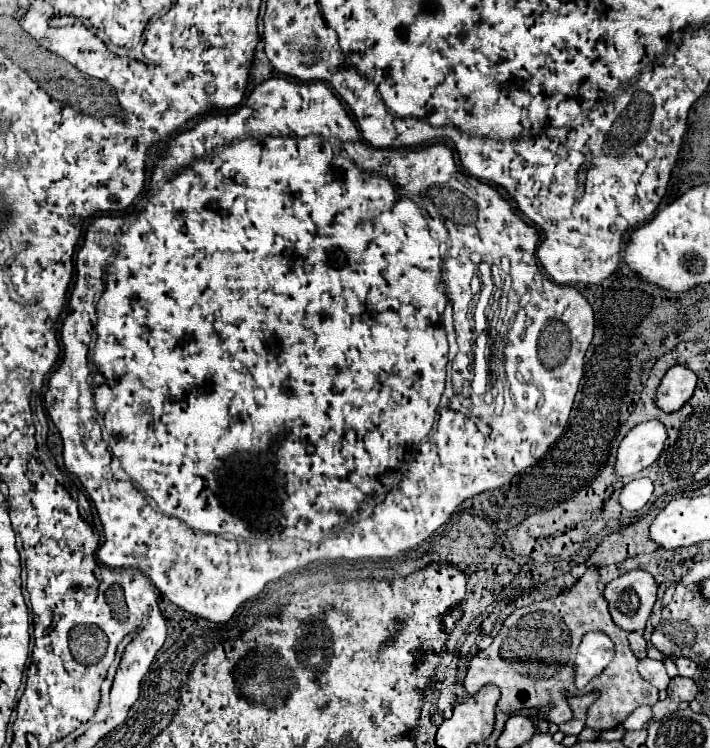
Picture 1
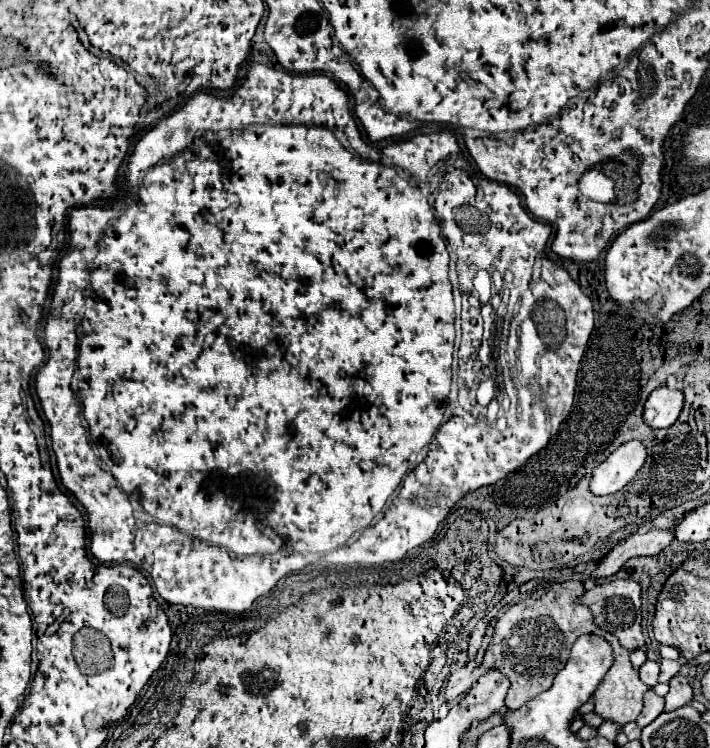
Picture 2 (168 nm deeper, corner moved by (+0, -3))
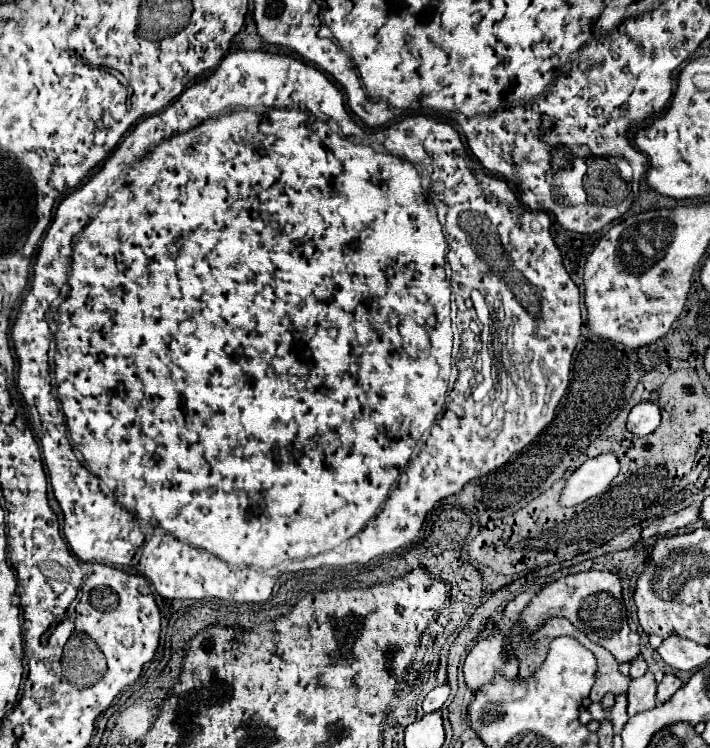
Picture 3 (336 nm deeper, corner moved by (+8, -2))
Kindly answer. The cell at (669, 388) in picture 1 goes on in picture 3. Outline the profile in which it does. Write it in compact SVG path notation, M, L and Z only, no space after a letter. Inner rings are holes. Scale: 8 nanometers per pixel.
M640 402L628 414L628 430L636 436L648 436L660 424L662 410L654 402Z

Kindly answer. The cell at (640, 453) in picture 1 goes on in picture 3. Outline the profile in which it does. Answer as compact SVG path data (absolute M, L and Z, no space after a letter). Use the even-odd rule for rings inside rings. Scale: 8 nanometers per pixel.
M614 452L600 454L586 460L566 482L560 504L576 506L592 496L600 496L608 490L610 482L620 474L620 460Z

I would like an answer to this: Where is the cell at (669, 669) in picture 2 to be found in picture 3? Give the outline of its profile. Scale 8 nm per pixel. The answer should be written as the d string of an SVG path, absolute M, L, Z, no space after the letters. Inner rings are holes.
M648 670L642 678L630 682L628 688L628 716L636 716L636 712L646 712L656 706L656 682L654 674Z

